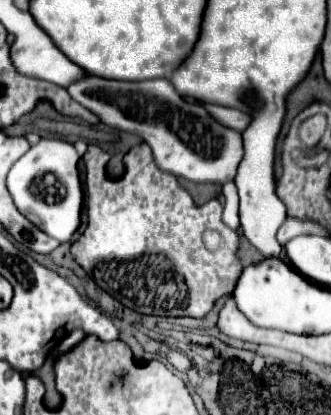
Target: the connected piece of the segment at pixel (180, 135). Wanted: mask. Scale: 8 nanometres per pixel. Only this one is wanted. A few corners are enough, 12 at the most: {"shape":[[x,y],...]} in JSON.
{"shape":[[86,76],[68,92],[138,134],[160,170],[222,186],[242,132],[166,78]]}

